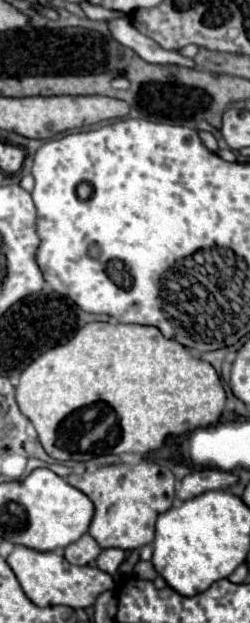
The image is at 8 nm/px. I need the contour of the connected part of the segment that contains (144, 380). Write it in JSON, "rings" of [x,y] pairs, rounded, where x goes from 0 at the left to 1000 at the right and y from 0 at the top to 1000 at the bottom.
{"rings":[[[356,517],[340,520],[300,539],[292,546],[276,546],[268,552],[220,555],[188,565],[172,565],[148,578],[132,578],[92,597],[84,597],[84,610],[68,620],[68,648],[84,655],[84,661],[132,677],[148,697],[156,697],[156,709],[172,716],[172,722],[220,735],[220,738],[356,738],[372,732],[412,732],[412,729],[500,729],[500,726],[540,726],[540,729],[596,729],[612,722],[636,722],[660,706],[676,700],[724,700],[748,690],[780,690],[796,684],[844,684],[860,677],[876,677],[892,658],[900,658],[900,645],[908,645],[908,632],[884,620],[876,600],[860,597],[860,591],[796,575],[772,575],[740,555],[724,555],[700,546],[668,546],[636,526],[620,523],[564,523],[564,520],[452,520],[452,517]]]}

